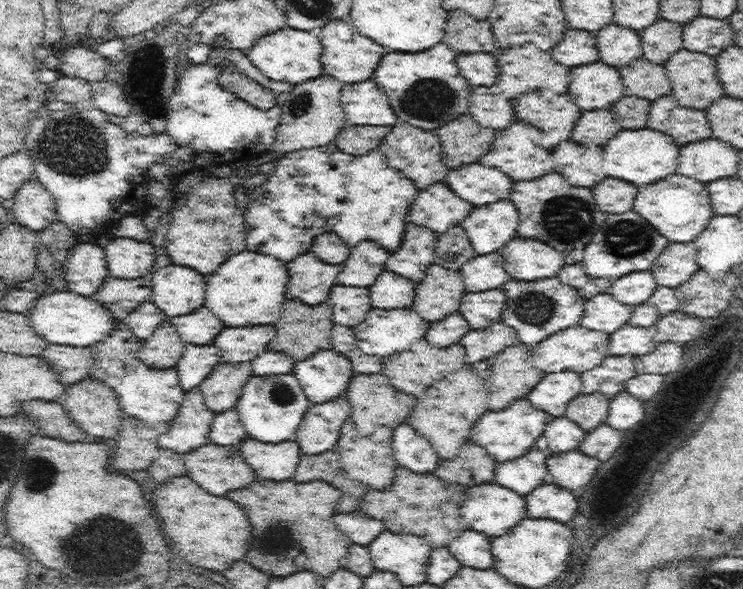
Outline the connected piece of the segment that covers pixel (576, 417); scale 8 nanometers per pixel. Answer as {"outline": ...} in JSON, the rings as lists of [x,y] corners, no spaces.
{"outline":[[[602,393],[580,394],[568,404],[566,417],[589,433],[606,422],[610,402]]]}

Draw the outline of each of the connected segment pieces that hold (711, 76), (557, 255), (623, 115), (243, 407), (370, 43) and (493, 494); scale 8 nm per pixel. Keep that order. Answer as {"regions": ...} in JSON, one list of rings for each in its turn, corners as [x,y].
{"regions":[[[[682,49],[671,56],[663,66],[666,75],[671,80],[672,96],[680,106],[706,110],[724,96],[724,86],[718,78],[718,70],[716,70],[717,60],[707,54]]],[[[516,236],[497,252],[504,259],[504,269],[516,281],[553,279],[566,266],[565,253],[544,241]]],[[[626,96],[610,107],[618,119],[621,130],[640,130],[647,127],[652,106],[651,100],[637,96]]],[[[293,373],[274,374],[272,376],[254,376],[244,386],[242,398],[236,404],[249,438],[266,443],[279,445],[282,442],[292,441],[304,422],[307,410],[312,402],[304,393],[302,385]]],[[[348,19],[328,22],[326,26],[321,28],[321,31],[321,59],[324,74],[350,84],[373,78],[374,72],[376,72],[376,68],[378,68],[378,64],[380,64],[380,60],[384,56],[384,50],[382,50],[380,44],[376,44],[374,40],[362,36]]],[[[499,484],[468,490],[464,518],[472,530],[488,536],[502,536],[520,524],[527,514],[527,498]]]]}

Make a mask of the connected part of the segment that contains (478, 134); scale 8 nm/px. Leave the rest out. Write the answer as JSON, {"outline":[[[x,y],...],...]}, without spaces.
{"outline":[[[472,116],[456,118],[436,133],[442,141],[444,163],[451,170],[476,164],[492,150],[495,128],[482,126]]]}

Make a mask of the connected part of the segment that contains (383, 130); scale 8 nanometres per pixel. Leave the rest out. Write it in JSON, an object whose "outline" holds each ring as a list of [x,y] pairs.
{"outline":[[[346,125],[335,138],[335,145],[342,151],[354,156],[368,154],[373,150],[380,149],[384,139],[392,132],[393,125],[368,126]]]}

